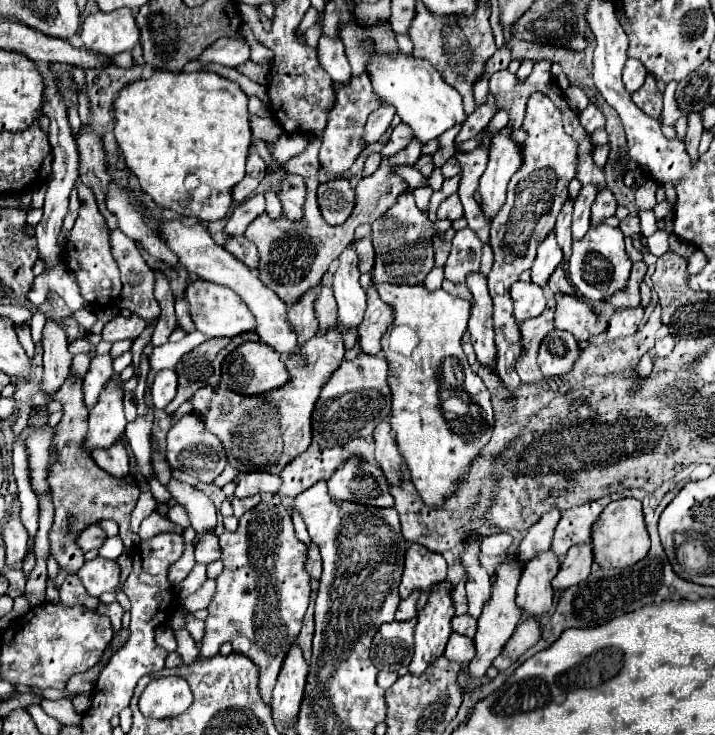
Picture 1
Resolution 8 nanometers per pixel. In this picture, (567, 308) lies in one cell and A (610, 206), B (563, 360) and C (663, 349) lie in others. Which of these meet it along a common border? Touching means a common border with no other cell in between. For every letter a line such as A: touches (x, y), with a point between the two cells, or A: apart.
A: apart
B: touches (569, 333)
C: apart

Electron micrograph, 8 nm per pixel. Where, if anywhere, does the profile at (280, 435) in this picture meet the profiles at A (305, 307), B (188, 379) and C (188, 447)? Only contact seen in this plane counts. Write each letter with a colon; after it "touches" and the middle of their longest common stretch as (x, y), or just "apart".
A: touches (308, 339)
B: touches (202, 387)
C: touches (214, 434)

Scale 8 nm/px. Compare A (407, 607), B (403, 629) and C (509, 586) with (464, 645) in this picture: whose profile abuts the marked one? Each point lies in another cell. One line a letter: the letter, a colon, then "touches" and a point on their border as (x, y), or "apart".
A: apart
B: apart
C: touches (474, 652)

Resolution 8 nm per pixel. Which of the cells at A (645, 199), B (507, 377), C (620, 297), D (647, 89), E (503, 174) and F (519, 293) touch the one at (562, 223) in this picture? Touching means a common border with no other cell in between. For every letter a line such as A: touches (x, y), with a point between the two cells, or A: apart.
A: apart
B: touches (559, 212)
C: apart
D: apart
E: apart
F: apart

